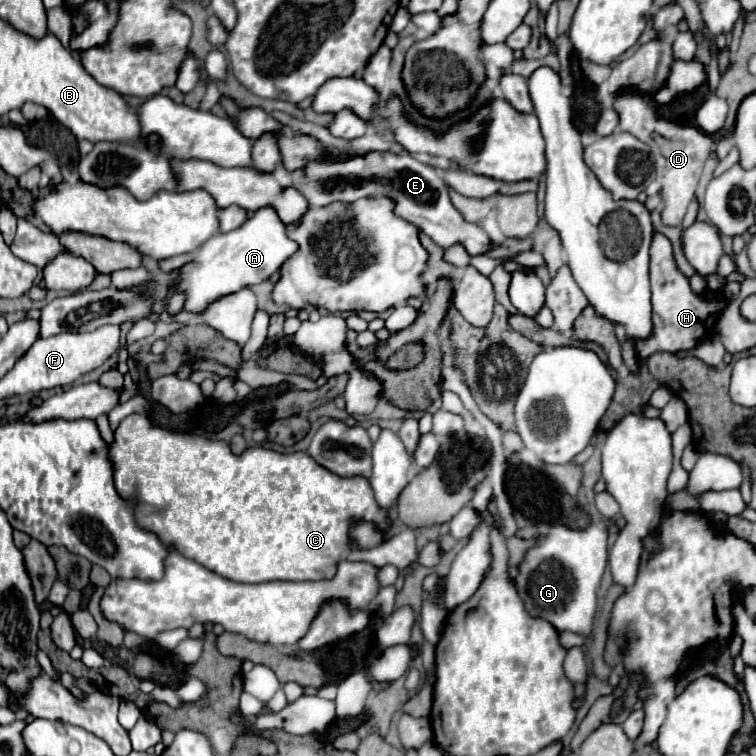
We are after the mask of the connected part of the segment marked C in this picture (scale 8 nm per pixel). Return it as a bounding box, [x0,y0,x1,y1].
[109,414,397,584]

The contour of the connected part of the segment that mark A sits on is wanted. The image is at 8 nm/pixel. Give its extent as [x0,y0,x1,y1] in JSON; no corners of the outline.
[177,206,297,312]

